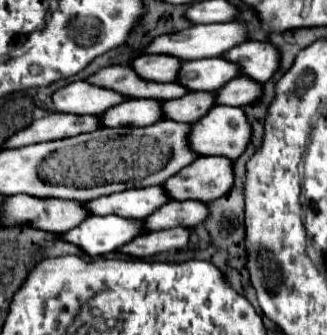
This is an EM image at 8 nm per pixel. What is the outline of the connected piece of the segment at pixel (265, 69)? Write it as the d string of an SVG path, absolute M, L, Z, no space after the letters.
M242 42L240 46L224 52L222 58L238 64L240 76L246 76L258 84L270 80L278 68L278 54L274 54L274 46L266 42Z

